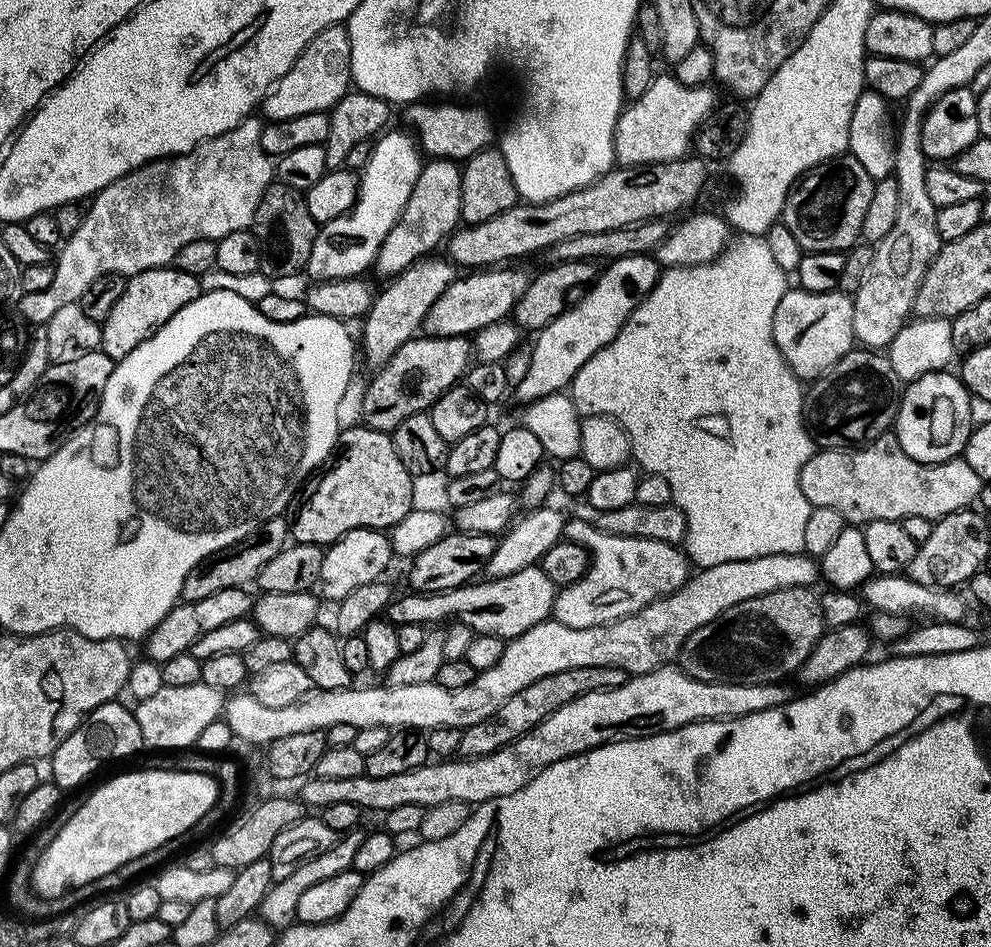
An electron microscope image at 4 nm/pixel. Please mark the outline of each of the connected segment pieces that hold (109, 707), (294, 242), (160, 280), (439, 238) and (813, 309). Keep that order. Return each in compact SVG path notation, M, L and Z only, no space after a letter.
M119 699L98 706L87 716L83 724L70 733L63 742L52 751L51 783L58 785L61 790L76 788L95 768L103 766L107 760L124 760L135 754L139 748L145 747L142 730L138 730L136 713L131 707L120 704Z
M279 182L269 184L258 202L258 210L252 219L251 231L255 232L260 243L262 268L273 278L303 273L308 267L310 250L314 250L314 238L318 225L310 218L310 210L304 201L305 193Z
M175 266L151 268L139 272L137 276L127 277L122 298L114 302L114 310L110 310L108 317L102 321L100 348L114 362L126 358L130 350L146 342L146 338L153 336L167 320L174 318L182 306L194 302L202 291L200 284L201 277L186 274Z
M429 159L421 167L418 182L410 190L410 198L398 218L398 222L386 234L376 255L374 272L383 278L397 276L417 260L425 259L436 247L443 245L461 223L462 174L461 165L454 160Z
M803 290L785 291L778 310L774 310L772 333L782 358L801 381L811 382L824 375L846 353L853 351L854 310L852 296L847 292L814 294Z

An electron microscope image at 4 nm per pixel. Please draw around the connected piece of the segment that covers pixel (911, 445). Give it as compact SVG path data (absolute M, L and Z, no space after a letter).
M951 371L931 372L922 378L911 381L903 389L900 397L900 410L896 413L894 434L910 454L923 464L941 464L943 460L955 460L964 451L968 433L974 427L972 404L968 392L959 375Z

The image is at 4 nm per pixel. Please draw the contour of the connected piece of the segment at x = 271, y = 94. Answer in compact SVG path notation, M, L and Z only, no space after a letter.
M344 24L326 26L302 50L302 54L265 94L262 109L269 121L298 118L298 114L328 112L353 87L350 70L350 38Z

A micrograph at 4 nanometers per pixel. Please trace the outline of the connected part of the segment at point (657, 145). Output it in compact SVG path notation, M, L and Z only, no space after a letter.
M657 75L650 86L646 86L646 94L631 101L616 119L616 129L612 135L615 163L620 166L639 166L685 159L693 147L697 130L712 115L717 104L712 86L699 84L688 88L678 82L675 75Z

